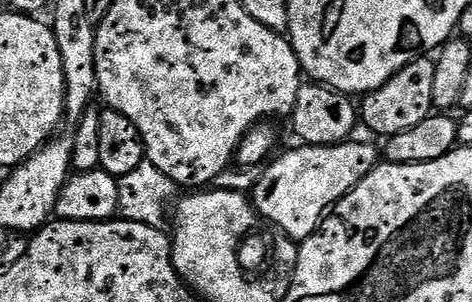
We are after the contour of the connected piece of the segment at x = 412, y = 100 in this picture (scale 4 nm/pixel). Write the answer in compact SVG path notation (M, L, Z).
M421 57L410 61L386 85L368 92L358 103L358 119L364 123L376 135L387 137L406 133L406 129L414 129L421 121L426 121L428 115L433 114L434 108L434 69L436 68L435 58Z

